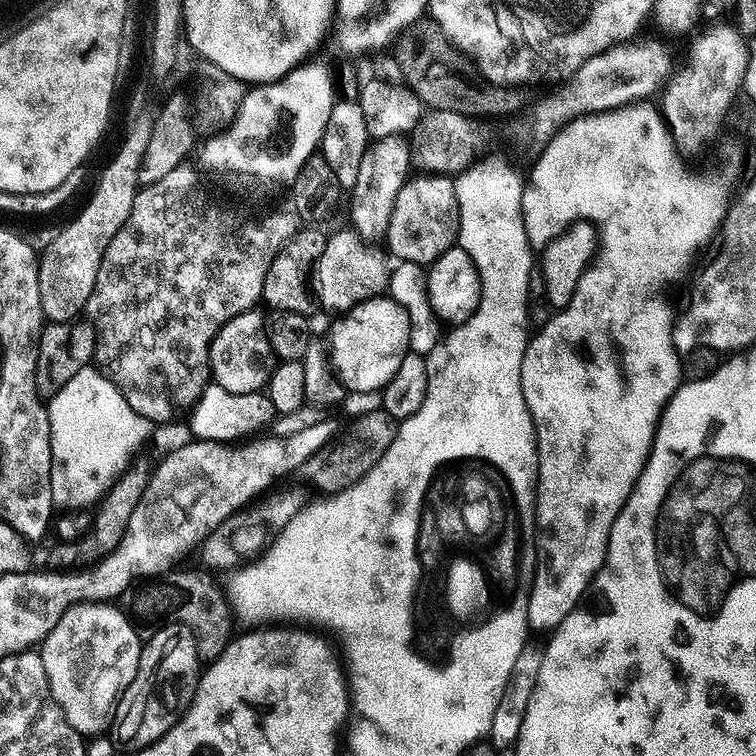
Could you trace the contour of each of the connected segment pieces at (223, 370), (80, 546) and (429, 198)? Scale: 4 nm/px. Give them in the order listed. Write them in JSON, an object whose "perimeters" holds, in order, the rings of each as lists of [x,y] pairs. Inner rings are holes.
{"perimeters":[[[[253,310],[230,318],[230,322],[226,322],[226,326],[222,326],[222,330],[218,330],[218,334],[212,339],[208,366],[211,379],[222,386],[222,390],[230,390],[230,394],[261,391],[267,385],[274,367],[272,348],[268,345],[265,313]]],[[[141,458],[133,459],[123,474],[109,486],[108,491],[100,497],[95,505],[96,517],[87,525],[86,531],[79,538],[56,542],[48,552],[48,560],[53,569],[72,570],[77,566],[97,564],[106,554],[110,554],[122,542],[126,530],[130,526],[130,514],[134,514],[134,506],[138,506],[138,498],[142,498],[142,490],[146,490],[150,475],[150,464]]],[[[444,174],[413,175],[398,190],[398,198],[394,198],[394,210],[390,214],[390,226],[386,237],[387,251],[396,255],[397,261],[405,260],[421,266],[431,266],[444,251],[454,244],[454,209],[456,207],[456,188],[453,181]]]]}

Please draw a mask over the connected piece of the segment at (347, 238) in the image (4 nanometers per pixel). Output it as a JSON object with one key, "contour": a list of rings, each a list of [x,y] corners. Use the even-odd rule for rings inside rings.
{"contour":[[[351,231],[331,233],[318,258],[314,269],[314,296],[319,307],[321,304],[331,314],[349,312],[354,306],[387,293],[390,264],[384,261],[385,253],[363,252],[359,246]]]}

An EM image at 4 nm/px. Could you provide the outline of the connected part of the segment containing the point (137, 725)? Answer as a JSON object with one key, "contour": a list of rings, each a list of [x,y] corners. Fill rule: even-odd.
{"contour":[[[165,623],[153,632],[156,633],[149,640],[147,637],[140,649],[138,674],[134,674],[134,682],[126,686],[117,700],[110,721],[110,732],[113,732],[111,735],[115,743],[125,744],[129,750],[150,746],[179,722],[194,698],[202,671],[194,634],[190,634],[186,626]]]}

